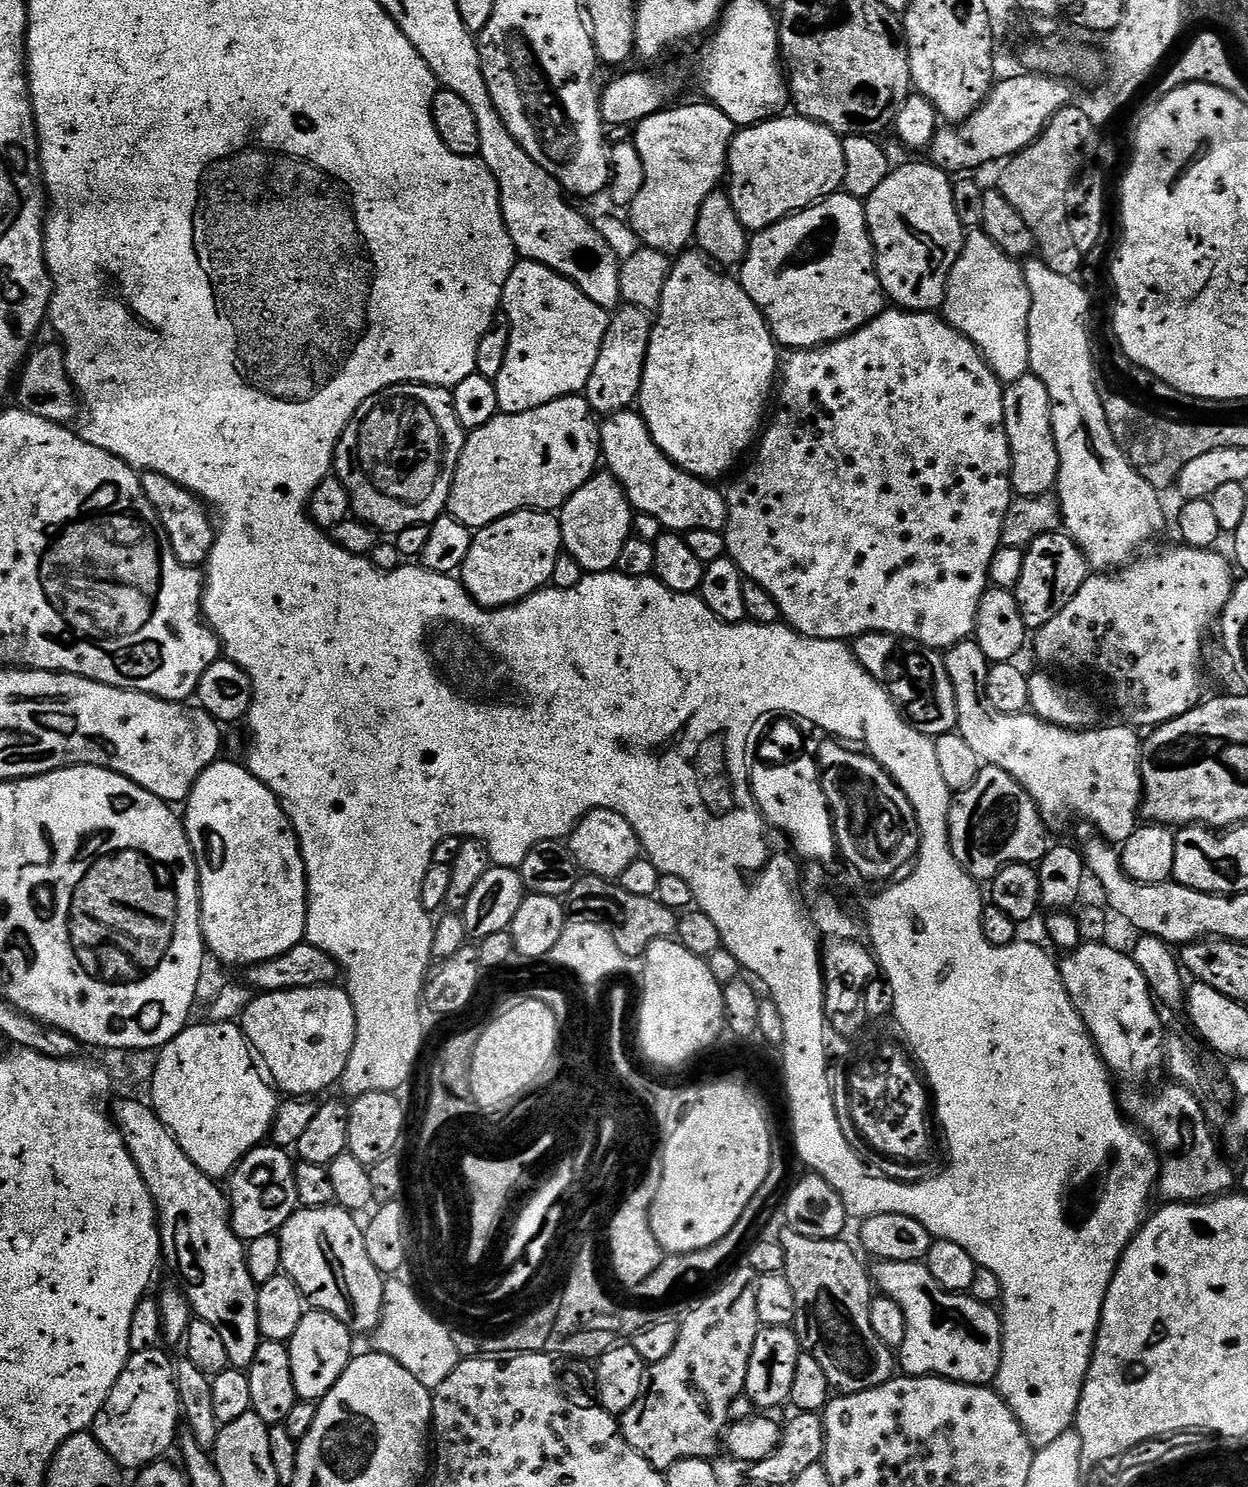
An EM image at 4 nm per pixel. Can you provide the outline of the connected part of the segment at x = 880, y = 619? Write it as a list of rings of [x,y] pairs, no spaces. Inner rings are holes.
[[[899,306],[889,307],[878,314],[866,326],[859,328],[857,332],[851,332],[849,336],[844,336],[840,340],[835,340],[833,344],[824,344],[820,348],[802,348],[792,350],[787,353],[788,361],[782,364],[782,380],[784,376],[784,389],[779,389],[780,409],[776,413],[773,411],[770,416],[770,423],[763,429],[762,439],[755,449],[756,461],[737,478],[732,484],[732,489],[727,489],[726,499],[728,502],[728,526],[724,532],[724,540],[728,543],[728,556],[732,559],[745,577],[758,586],[762,586],[769,592],[770,598],[778,602],[778,610],[783,623],[800,633],[802,636],[809,636],[815,640],[839,640],[841,642],[855,641],[858,636],[865,636],[871,632],[878,634],[890,634],[900,636],[904,640],[917,640],[919,644],[926,645],[927,648],[937,650],[947,650],[963,640],[969,639],[975,633],[976,619],[978,618],[978,606],[982,602],[985,592],[990,587],[990,577],[988,571],[992,565],[996,551],[1002,547],[1000,535],[1004,529],[1004,519],[1008,513],[1014,499],[1012,490],[1012,455],[1010,446],[1006,438],[1006,426],[1004,425],[1004,390],[1005,385],[1000,383],[994,374],[991,366],[984,361],[982,352],[955,328],[949,324],[943,315],[936,312],[909,312]]]

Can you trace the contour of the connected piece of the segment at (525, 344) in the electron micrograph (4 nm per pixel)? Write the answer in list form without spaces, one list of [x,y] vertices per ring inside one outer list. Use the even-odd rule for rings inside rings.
[[[521,259],[504,287],[502,305],[511,328],[510,350],[496,379],[498,406],[504,414],[522,414],[563,396],[583,393],[606,338],[609,313],[590,302],[574,283],[533,260]]]

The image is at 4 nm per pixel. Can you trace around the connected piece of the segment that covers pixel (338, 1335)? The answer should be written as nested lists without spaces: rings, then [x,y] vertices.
[[[319,1310],[305,1311],[302,1322],[298,1322],[298,1330],[294,1330],[292,1339],[287,1341],[290,1354],[290,1370],[294,1374],[294,1390],[302,1400],[319,1402],[342,1378],[346,1366],[354,1358],[352,1352],[354,1333],[342,1321],[334,1318],[334,1314],[326,1314]]]

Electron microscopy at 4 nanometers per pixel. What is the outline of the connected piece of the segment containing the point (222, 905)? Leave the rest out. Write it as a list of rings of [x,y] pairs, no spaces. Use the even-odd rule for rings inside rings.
[[[217,759],[215,764],[211,764],[206,770],[202,770],[202,774],[194,782],[192,792],[183,805],[183,808],[185,808],[184,812],[182,808],[182,819],[198,866],[200,925],[204,935],[204,947],[209,953],[216,955],[224,966],[230,966],[230,964],[251,966],[266,962],[270,958],[278,958],[278,954],[286,954],[286,950],[294,950],[294,946],[305,943],[304,931],[308,921],[308,879],[304,873],[304,859],[300,853],[300,843],[296,837],[296,832],[292,829],[292,823],[288,821],[288,816],[282,810],[279,798],[265,784],[258,782],[258,778],[254,778],[254,774],[249,772],[243,763],[231,764],[230,761],[224,759]]]

